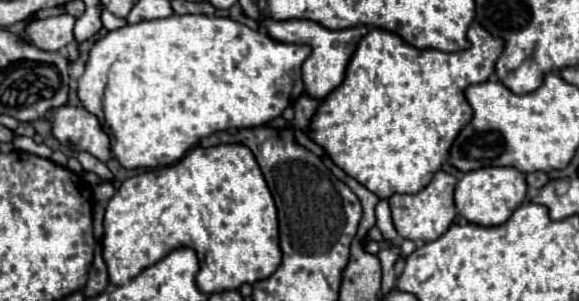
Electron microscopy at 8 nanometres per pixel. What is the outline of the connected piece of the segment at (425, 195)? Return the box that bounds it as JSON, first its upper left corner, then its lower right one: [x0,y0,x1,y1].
[388,170,458,244]

